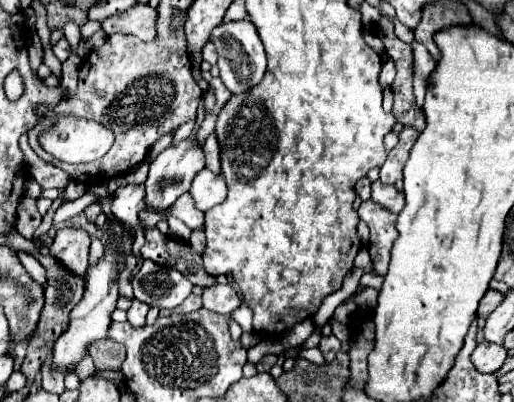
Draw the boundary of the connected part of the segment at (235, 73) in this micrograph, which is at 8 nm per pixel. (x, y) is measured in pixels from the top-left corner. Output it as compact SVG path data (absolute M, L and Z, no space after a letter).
M248 19L218 25L212 31L212 41L218 51L220 79L230 89L230 93L234 93L234 95L246 93L246 91L250 91L250 87L256 87L262 81L262 75L266 73L266 53L264 53L264 45L258 37L256 27Z

